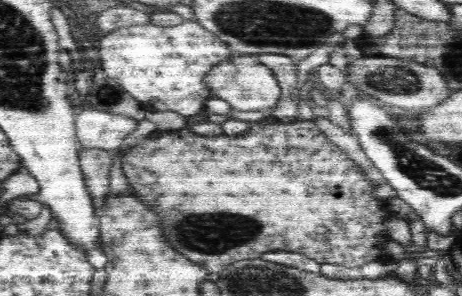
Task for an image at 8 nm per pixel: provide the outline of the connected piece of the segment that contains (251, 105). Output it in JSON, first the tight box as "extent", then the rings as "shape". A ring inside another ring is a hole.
{"extent":[203,54,281,111],"shape":[[[234,54],[231,58],[218,63],[214,69],[205,73],[203,80],[209,87],[209,94],[227,101],[234,111],[256,111],[276,106],[281,88],[274,72],[260,62],[251,61],[248,55]]]}

